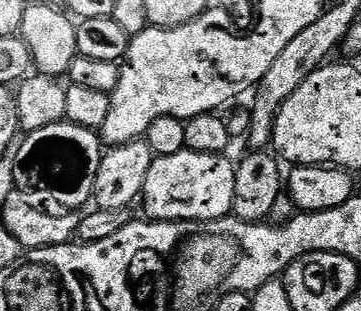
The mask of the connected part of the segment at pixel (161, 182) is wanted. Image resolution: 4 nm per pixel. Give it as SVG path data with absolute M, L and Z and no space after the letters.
M190 149L172 156L155 156L152 166L148 170L148 178L144 182L140 197L140 204L146 207L145 215L151 221L196 221L198 223L223 220L229 217L233 213L236 166L234 162L231 163L226 158L228 157L222 154L200 154L192 152Z

